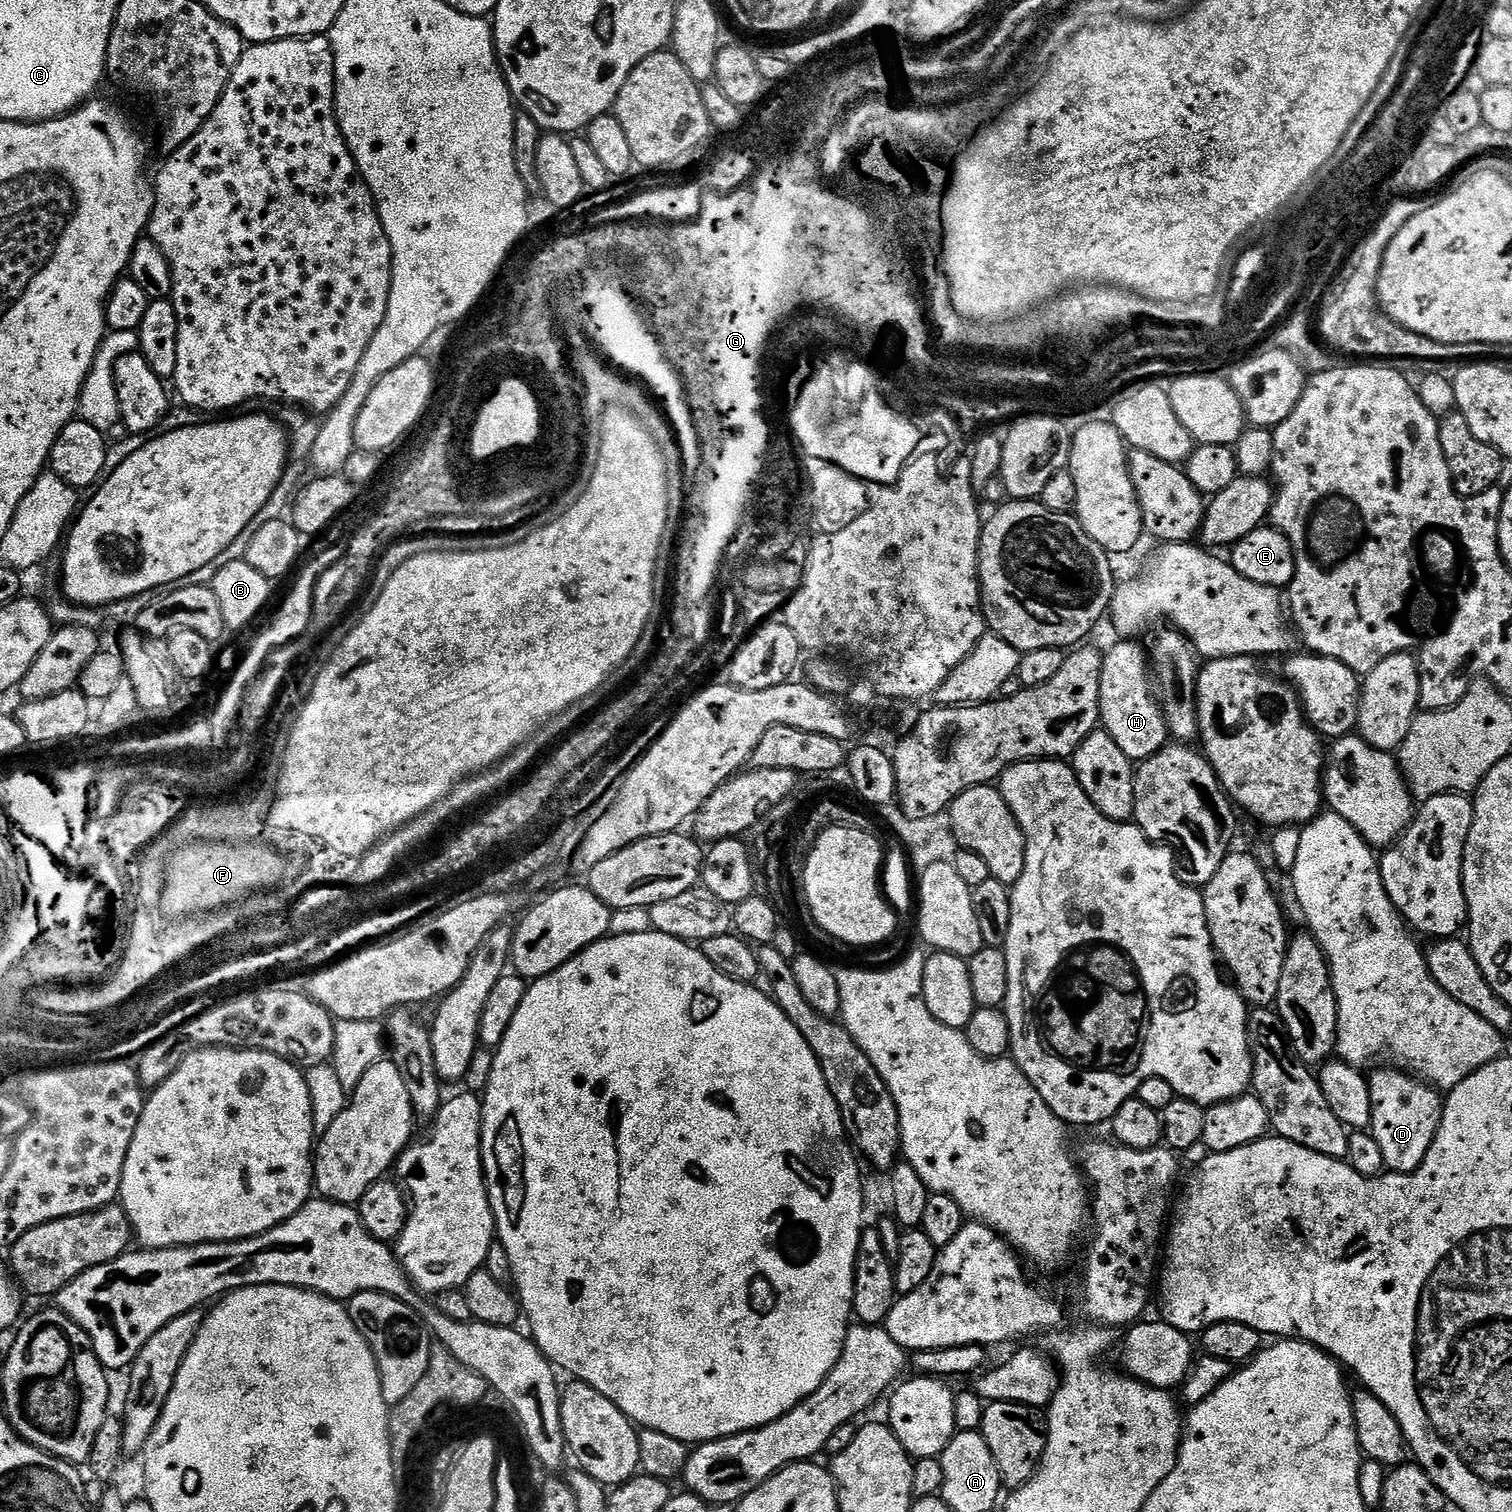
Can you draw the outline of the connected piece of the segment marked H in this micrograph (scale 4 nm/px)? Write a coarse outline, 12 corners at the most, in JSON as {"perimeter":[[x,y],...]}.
{"perimeter":[[1135,639],[1104,652],[1100,724],[1133,762],[1170,740]]}

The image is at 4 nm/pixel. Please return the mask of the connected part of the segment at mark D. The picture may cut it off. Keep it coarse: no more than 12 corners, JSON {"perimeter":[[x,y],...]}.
{"perimeter":[[1395,1066],[1368,1076],[1388,1172],[1424,1161],[1442,1096]]}

